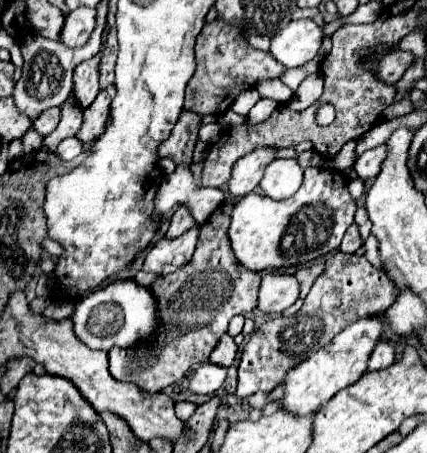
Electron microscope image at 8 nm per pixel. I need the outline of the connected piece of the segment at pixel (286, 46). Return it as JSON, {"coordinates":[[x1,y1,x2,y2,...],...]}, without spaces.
{"coordinates":[[291,20,287,28,273,36,269,52,287,68,303,66,317,56,323,44,323,28,313,20]]}

